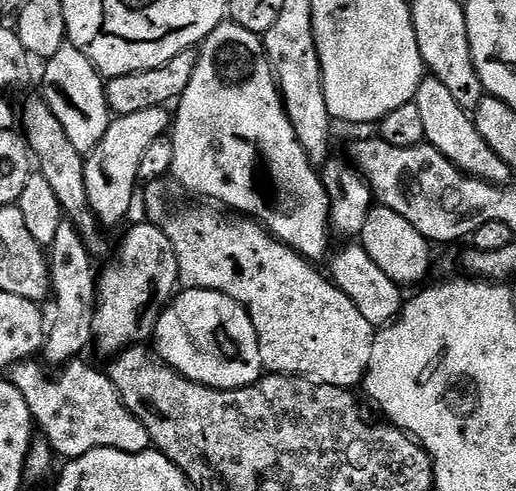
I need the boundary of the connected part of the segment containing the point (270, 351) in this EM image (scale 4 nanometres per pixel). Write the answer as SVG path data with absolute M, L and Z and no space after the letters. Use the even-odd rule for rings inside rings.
M150 181L144 186L145 189L145 213L150 222L163 226L167 239L171 239L171 247L175 247L175 259L177 260L177 280L181 289L210 289L219 291L227 295L235 303L239 303L247 311L251 323L257 332L259 339L259 355L261 356L261 368L266 374L281 373L285 377L308 377L310 381L317 381L321 385L330 385L340 389L353 389L360 386L365 380L365 372L371 363L371 347L377 338L377 329L361 312L355 303L341 290L338 285L334 285L332 280L324 272L317 270L318 266L309 261L306 257L295 252L290 245L284 245L277 238L269 234L269 230L264 225L253 219L246 219L241 215L226 215L224 212L212 213L209 209L185 209L182 213L173 213L165 221L165 208L169 205L169 197L165 194L164 184L161 181Z

